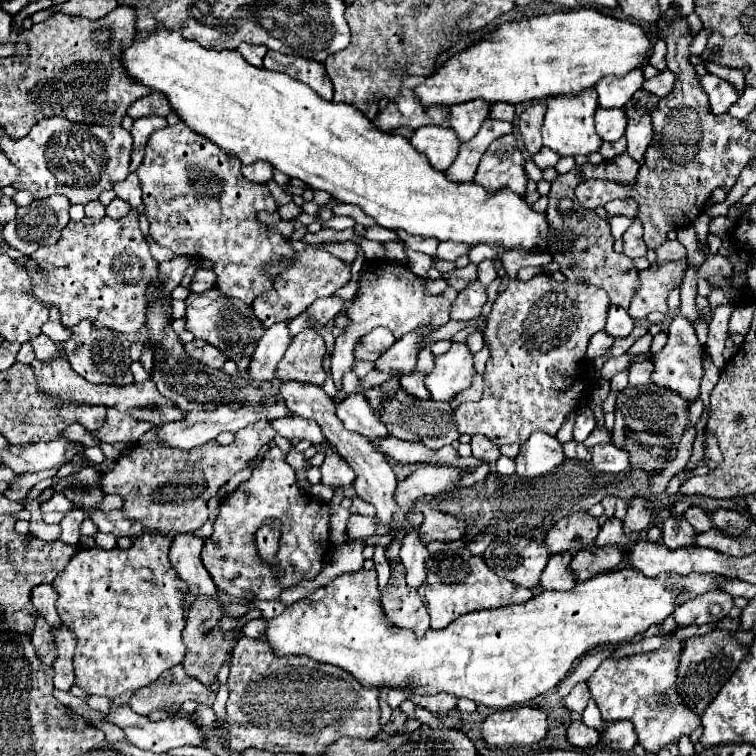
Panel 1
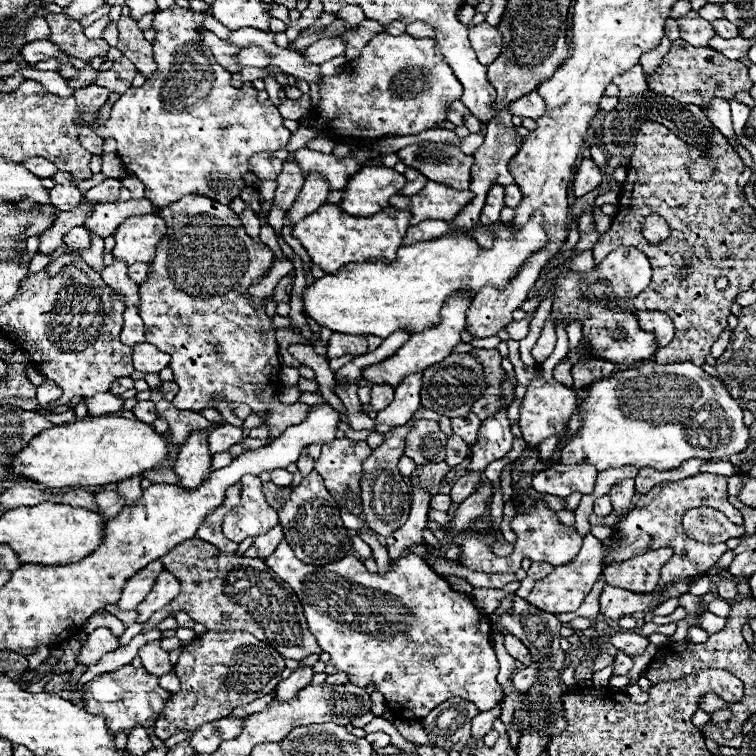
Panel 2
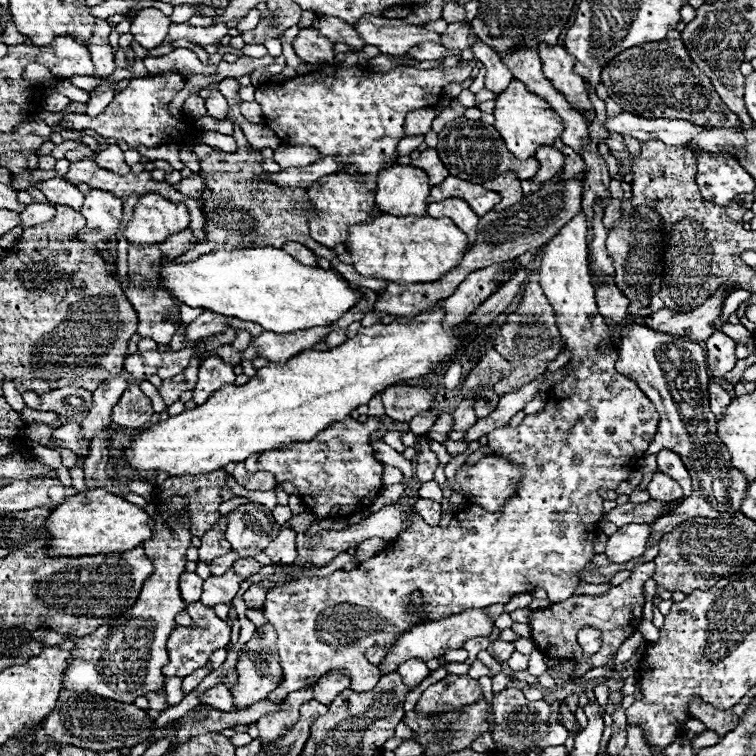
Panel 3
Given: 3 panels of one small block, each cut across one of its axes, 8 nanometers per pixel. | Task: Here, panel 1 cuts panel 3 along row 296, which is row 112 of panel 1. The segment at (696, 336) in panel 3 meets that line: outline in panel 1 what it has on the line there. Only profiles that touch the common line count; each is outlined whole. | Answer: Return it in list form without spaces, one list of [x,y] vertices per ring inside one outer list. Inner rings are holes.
[[[704,74],[698,80],[700,80],[700,86],[704,88],[704,92],[708,94],[712,114],[726,114],[730,104],[734,104],[738,100],[736,88],[732,84],[728,84],[726,80],[722,80],[714,74]]]

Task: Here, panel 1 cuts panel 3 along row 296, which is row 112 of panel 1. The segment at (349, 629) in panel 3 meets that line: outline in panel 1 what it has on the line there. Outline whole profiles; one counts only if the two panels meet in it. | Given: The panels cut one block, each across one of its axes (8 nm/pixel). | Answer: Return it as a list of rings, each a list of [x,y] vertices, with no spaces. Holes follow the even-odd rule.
[[[588,88],[576,96],[554,96],[546,102],[548,112],[542,126],[542,144],[550,150],[558,152],[560,156],[578,156],[578,154],[592,154],[598,152],[600,144],[604,142],[594,130],[594,112],[598,108],[598,94],[594,88]]]

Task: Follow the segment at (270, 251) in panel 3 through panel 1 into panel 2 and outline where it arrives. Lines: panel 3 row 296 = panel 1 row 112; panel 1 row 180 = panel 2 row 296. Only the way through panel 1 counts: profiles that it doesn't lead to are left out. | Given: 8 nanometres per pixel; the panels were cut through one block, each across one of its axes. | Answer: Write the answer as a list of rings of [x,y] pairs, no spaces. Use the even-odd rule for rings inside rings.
[[[534,212],[518,230],[512,222],[500,220],[484,226],[484,230],[494,236],[490,248],[482,248],[474,240],[472,230],[466,230],[464,234],[446,234],[436,240],[400,246],[396,258],[388,264],[386,260],[376,260],[358,264],[354,270],[326,274],[312,286],[306,286],[302,294],[304,308],[316,324],[342,334],[374,334],[388,338],[396,330],[408,330],[414,334],[432,328],[440,324],[440,310],[448,296],[460,290],[478,294],[484,286],[502,290],[510,284],[512,276],[522,270],[524,262],[534,252],[540,252],[548,242],[540,212]]]

